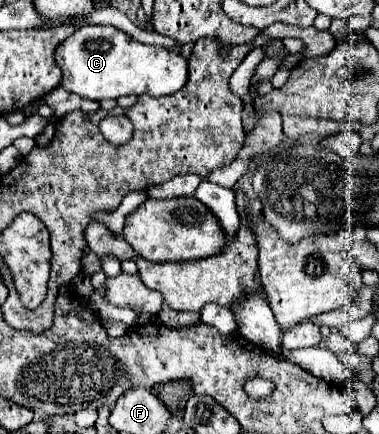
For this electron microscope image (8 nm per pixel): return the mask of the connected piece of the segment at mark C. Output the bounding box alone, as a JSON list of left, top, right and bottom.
[55,26,187,100]

